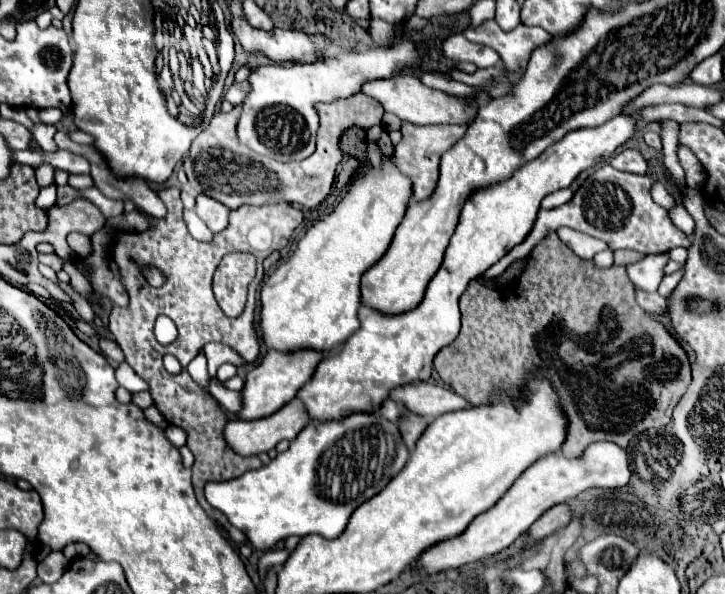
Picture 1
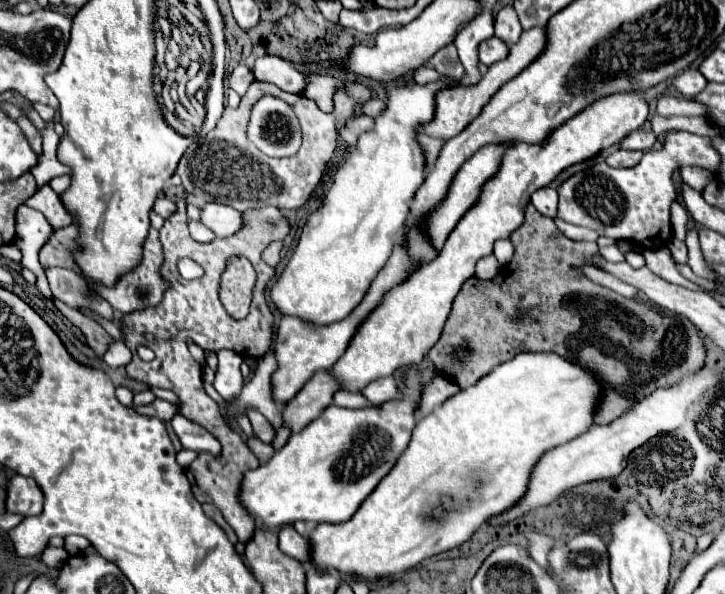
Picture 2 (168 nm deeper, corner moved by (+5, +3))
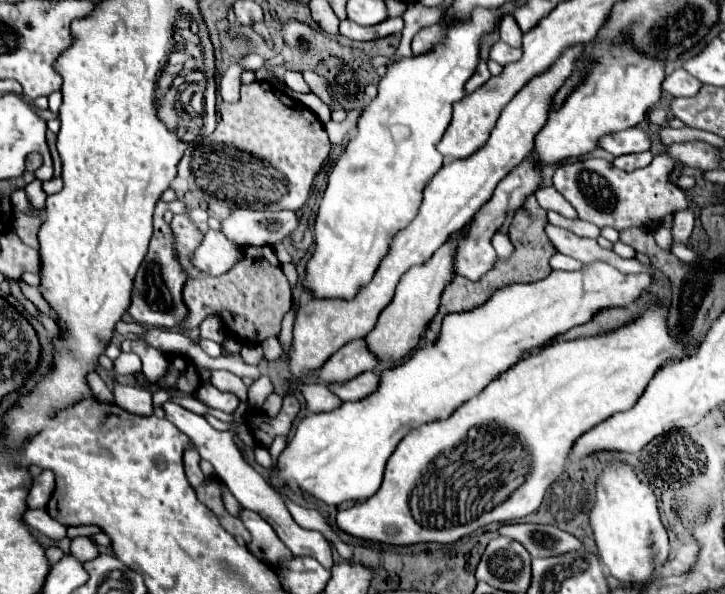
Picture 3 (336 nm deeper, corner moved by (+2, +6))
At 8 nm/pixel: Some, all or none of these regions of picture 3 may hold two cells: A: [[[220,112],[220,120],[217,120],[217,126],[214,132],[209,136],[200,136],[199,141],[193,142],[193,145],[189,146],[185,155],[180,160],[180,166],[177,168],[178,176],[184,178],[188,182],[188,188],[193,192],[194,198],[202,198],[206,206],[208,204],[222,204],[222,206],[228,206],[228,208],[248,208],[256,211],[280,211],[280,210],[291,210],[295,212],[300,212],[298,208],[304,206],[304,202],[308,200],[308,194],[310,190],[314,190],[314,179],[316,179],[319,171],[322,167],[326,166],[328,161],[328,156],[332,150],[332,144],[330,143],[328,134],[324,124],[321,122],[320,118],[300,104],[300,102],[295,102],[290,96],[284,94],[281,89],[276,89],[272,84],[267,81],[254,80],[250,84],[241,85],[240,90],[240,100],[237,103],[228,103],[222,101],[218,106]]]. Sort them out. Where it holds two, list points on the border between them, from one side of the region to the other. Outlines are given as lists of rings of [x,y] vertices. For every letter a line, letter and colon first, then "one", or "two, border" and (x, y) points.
A: one

